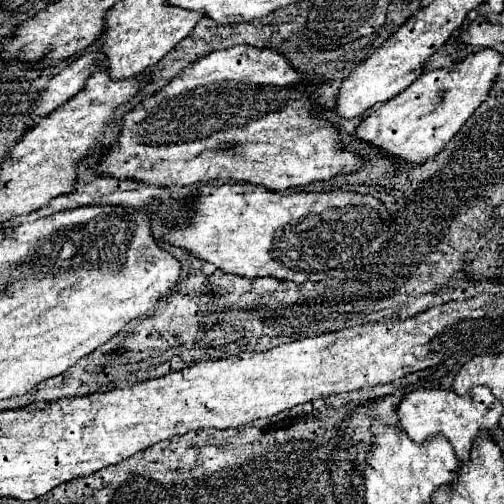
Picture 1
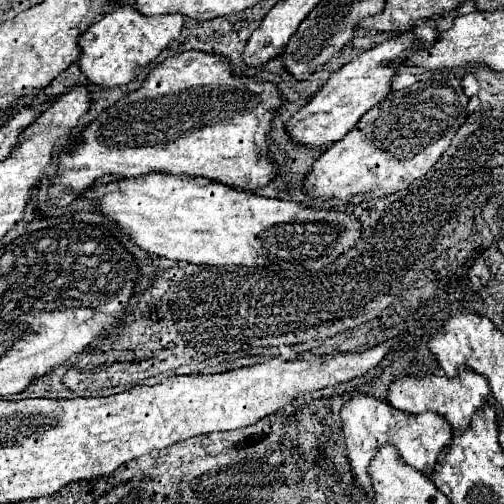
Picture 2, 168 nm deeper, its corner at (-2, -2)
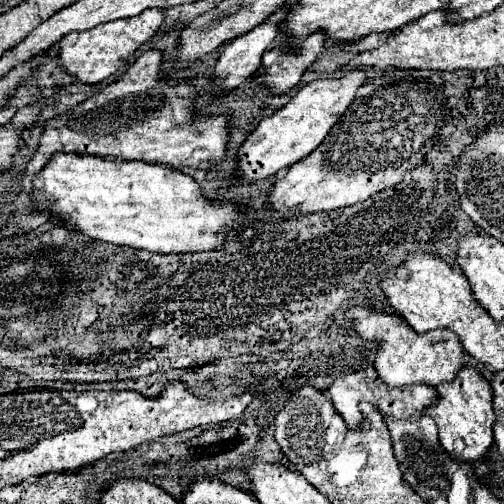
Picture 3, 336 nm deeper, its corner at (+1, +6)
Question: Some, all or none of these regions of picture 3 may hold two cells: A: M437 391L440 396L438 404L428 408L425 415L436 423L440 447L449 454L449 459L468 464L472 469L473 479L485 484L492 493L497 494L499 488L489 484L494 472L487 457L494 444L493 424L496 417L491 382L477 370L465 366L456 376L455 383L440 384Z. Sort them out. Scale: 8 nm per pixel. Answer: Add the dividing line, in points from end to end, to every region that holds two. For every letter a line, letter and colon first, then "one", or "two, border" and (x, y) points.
A: one

